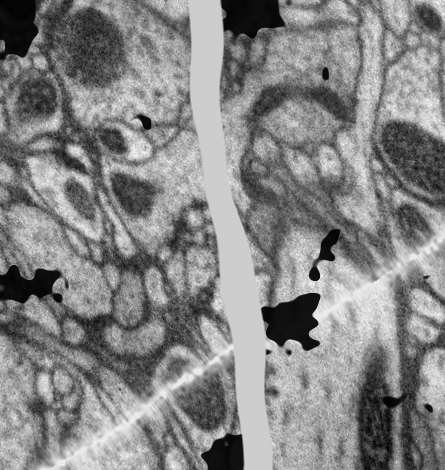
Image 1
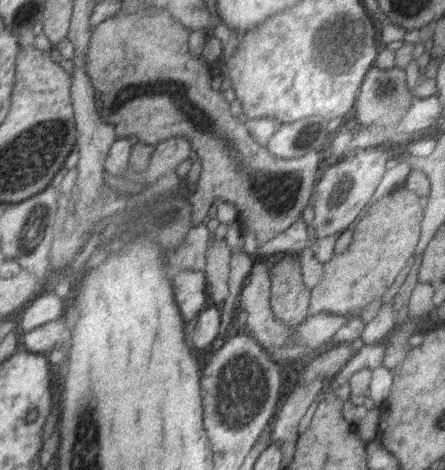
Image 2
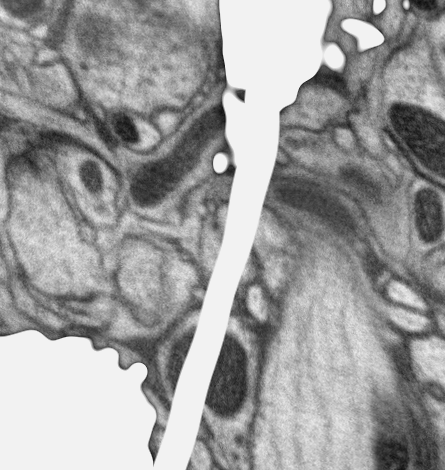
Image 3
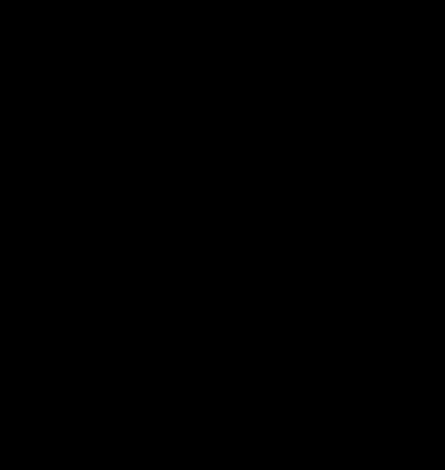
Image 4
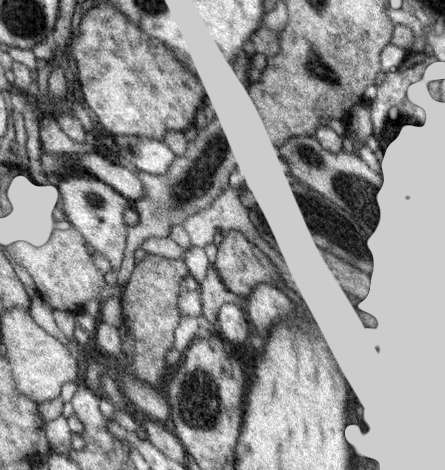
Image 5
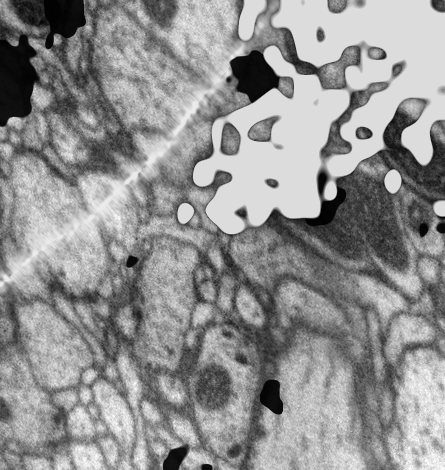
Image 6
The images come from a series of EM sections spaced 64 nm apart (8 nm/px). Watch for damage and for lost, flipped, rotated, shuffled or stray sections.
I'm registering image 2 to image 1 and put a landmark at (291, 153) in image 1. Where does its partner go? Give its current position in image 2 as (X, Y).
(153, 150)

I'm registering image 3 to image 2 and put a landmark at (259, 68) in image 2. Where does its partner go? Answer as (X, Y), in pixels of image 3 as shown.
(178, 58)

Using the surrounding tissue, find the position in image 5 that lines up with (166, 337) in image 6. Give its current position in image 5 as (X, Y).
(153, 353)

